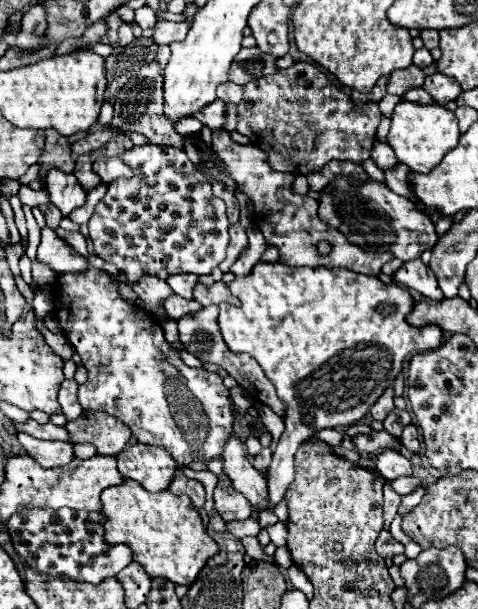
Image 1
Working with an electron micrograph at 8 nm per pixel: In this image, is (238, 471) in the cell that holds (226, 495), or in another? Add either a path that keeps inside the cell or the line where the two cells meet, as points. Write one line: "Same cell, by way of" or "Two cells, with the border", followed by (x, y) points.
Two cells, with the border (223, 473), (230, 478), (232, 486), (246, 496), (254, 510)

